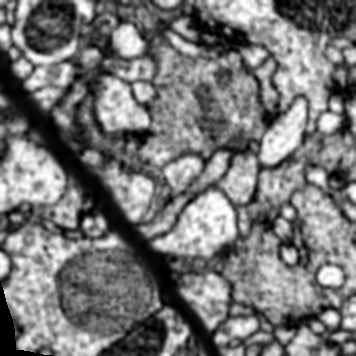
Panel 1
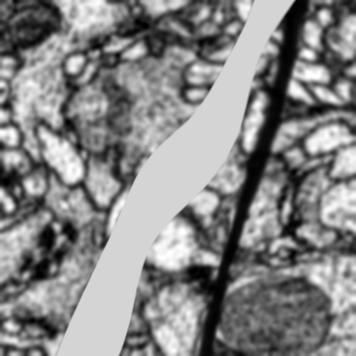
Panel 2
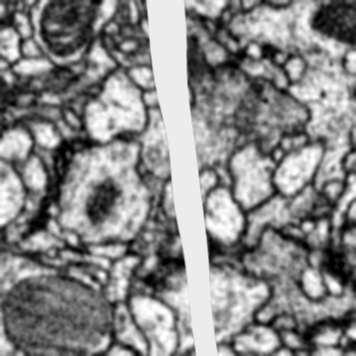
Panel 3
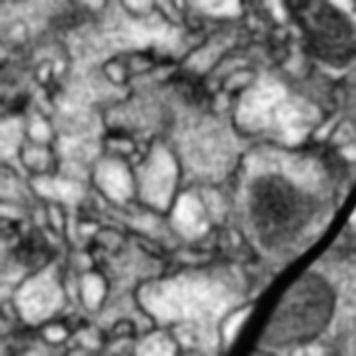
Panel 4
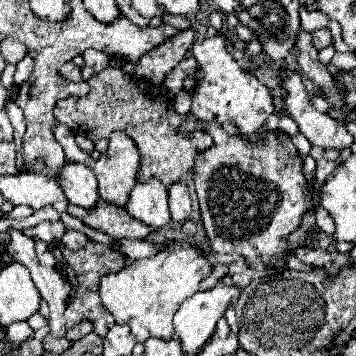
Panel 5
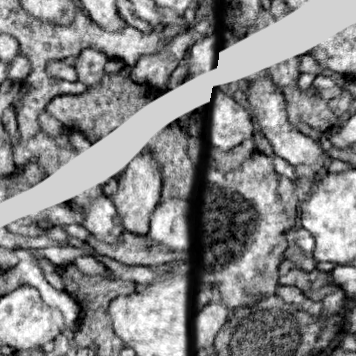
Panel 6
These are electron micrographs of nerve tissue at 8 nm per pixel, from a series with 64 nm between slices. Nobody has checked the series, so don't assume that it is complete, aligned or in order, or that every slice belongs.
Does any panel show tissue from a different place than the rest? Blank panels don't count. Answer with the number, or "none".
none

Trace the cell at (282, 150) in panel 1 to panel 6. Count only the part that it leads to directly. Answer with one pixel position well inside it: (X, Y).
(102, 220)

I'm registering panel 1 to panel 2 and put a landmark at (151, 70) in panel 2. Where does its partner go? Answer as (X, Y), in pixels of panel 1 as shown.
(177, 68)

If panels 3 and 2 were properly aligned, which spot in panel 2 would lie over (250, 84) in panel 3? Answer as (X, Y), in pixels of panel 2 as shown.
(115, 78)

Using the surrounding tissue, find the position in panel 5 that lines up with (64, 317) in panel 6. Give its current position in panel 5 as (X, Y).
(54, 295)

